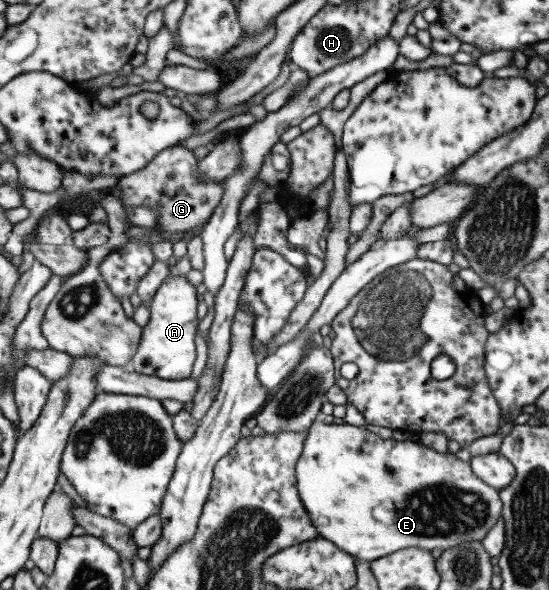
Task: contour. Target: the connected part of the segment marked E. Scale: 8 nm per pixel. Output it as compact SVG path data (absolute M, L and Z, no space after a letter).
M322 413L317 415L317 418L313 420L307 430L307 439L303 442L301 457L297 460L297 465L295 465L297 492L299 492L299 500L301 500L304 510L307 512L309 520L311 520L311 524L316 528L320 537L330 540L336 547L351 553L358 561L374 561L382 556L393 554L393 552L397 552L402 548L419 547L426 551L431 551L434 548L447 550L452 546L471 542L471 540L482 541L483 537L487 536L487 530L491 530L499 522L499 518L502 516L500 492L483 483L483 480L479 480L472 472L468 462L463 462L455 454L449 452L441 454L441 452L436 452L433 448L427 448L422 443L417 444L411 440L383 440L383 438L364 427L349 425L345 422L326 424L324 423L324 418L325 415Z

